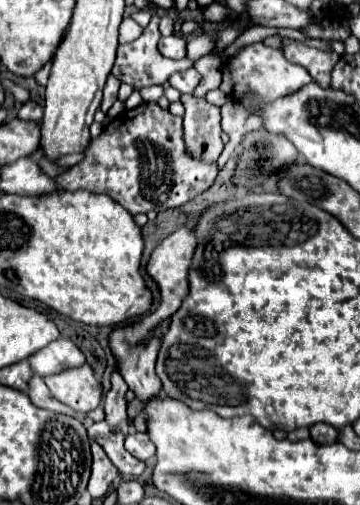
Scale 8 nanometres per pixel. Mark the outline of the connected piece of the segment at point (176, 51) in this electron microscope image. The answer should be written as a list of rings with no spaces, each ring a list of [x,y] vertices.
[[[161,37],[159,39],[161,55],[169,59],[183,59],[185,57],[185,41],[179,37]]]

